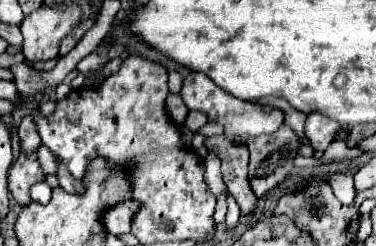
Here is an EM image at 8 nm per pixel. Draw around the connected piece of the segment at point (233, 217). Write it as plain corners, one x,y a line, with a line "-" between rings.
227,193
227,205
229,205
229,211
227,211
227,221
225,221
225,225
229,227
229,229
233,229
237,223
239,223
239,205
235,203
235,199

